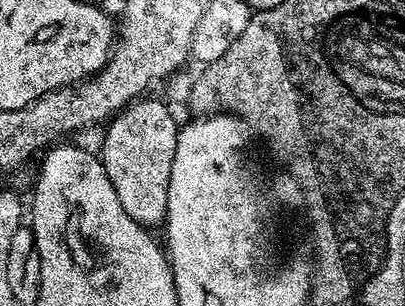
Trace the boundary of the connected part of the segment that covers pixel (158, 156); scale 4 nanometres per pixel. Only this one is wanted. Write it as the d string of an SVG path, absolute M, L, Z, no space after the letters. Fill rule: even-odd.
M146 100L133 102L105 126L100 160L108 179L112 179L112 187L116 187L116 196L120 198L124 211L128 211L136 223L155 227L166 220L168 187L172 159L176 159L180 121L174 118L175 110L165 100Z

